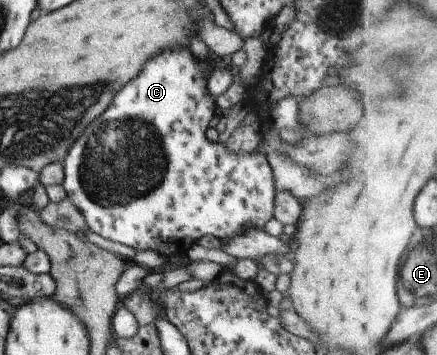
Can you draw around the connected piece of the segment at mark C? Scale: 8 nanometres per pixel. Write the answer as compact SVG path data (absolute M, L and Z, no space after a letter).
M171 50L171 52L161 52L157 56L153 56L151 60L147 60L147 64L143 64L143 70L137 74L135 80L127 82L115 96L111 106L105 110L105 114L101 114L99 118L95 118L85 130L83 134L75 139L75 142L69 147L62 163L62 181L67 200L79 210L79 214L83 216L87 228L91 232L98 234L105 240L111 242L119 242L133 248L135 251L150 250L157 252L159 256L163 256L167 260L170 256L179 257L186 254L191 244L196 243L200 236L214 236L220 239L220 242L227 242L235 236L239 236L245 228L263 228L267 220L272 217L273 210L273 175L266 160L266 155L253 152L229 152L227 146L221 143L214 143L205 137L207 123L214 113L214 98L207 94L207 78L211 72L211 65L208 56L205 56L203 62L195 62L191 58L191 54L187 50Z

